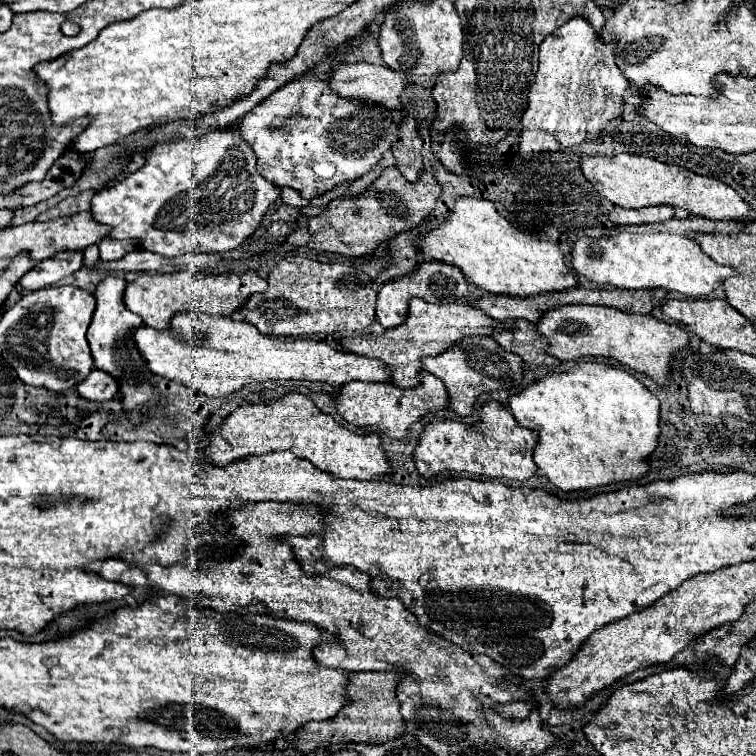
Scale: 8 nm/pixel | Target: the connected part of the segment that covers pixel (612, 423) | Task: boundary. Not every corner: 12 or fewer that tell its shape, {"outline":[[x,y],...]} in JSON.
{"outline":[[603,362],[509,396],[561,490],[641,478],[659,400]]}

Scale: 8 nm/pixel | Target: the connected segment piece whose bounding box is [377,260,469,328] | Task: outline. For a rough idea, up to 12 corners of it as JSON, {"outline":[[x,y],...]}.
{"outline":[[421,262],[381,286],[377,320],[399,326],[411,298],[461,302],[467,280],[453,264]]}

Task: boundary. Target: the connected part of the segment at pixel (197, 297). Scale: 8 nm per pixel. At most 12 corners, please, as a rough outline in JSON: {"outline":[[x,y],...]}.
{"outline":[[141,274],[125,306],[145,326],[173,312],[227,316],[267,282],[243,274]]}

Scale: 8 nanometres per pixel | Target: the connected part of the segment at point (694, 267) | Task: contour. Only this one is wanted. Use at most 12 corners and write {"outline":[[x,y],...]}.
{"outline":[[687,236],[577,238],[595,284],[713,292],[733,268]]}

